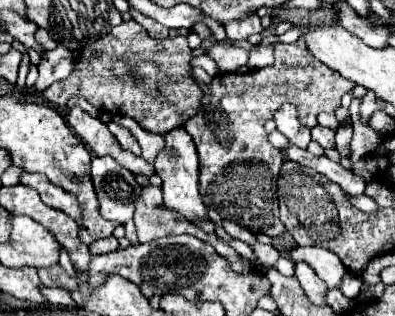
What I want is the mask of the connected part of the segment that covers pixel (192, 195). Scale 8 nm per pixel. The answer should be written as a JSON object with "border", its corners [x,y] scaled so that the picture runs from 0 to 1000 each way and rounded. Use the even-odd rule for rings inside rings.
{"border":[[[443,405],[413,424],[418,437],[418,468],[397,487],[392,500],[392,544],[397,557],[413,570],[413,639],[423,658],[463,677],[473,696],[489,696],[494,684],[519,690],[524,677],[524,652],[509,633],[504,614],[504,500],[499,500],[499,475],[489,456],[489,437],[468,418],[468,405]],[[428,487],[443,487],[443,506],[428,500]]]}

